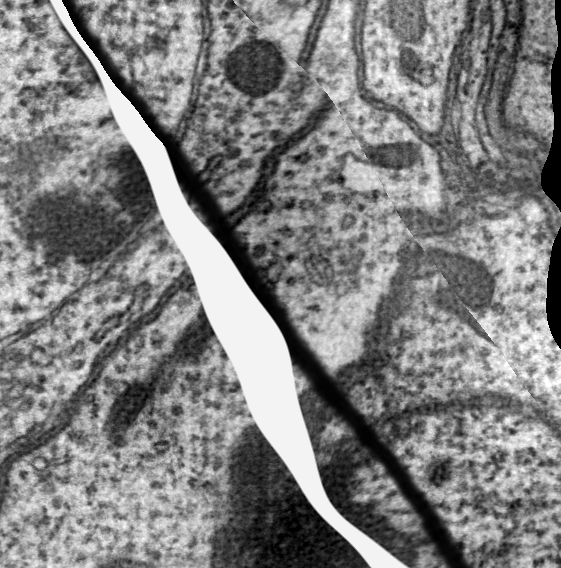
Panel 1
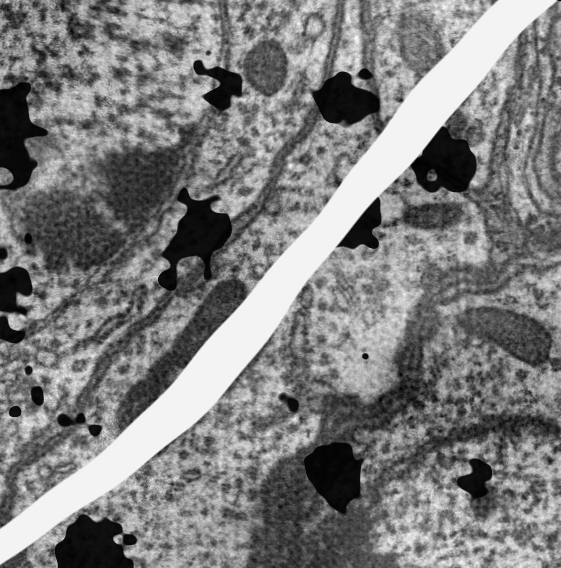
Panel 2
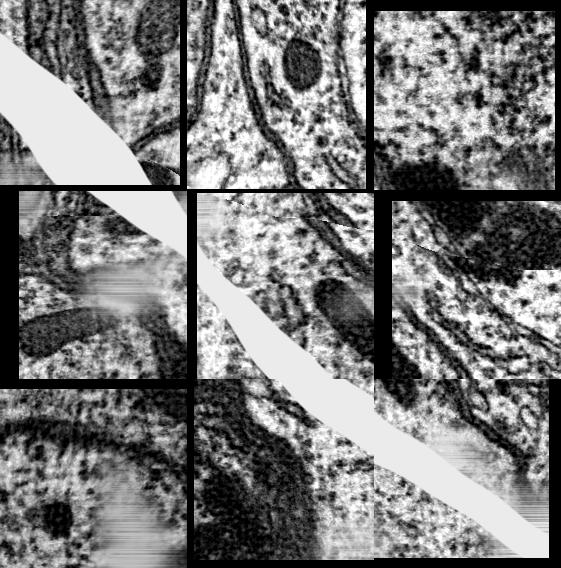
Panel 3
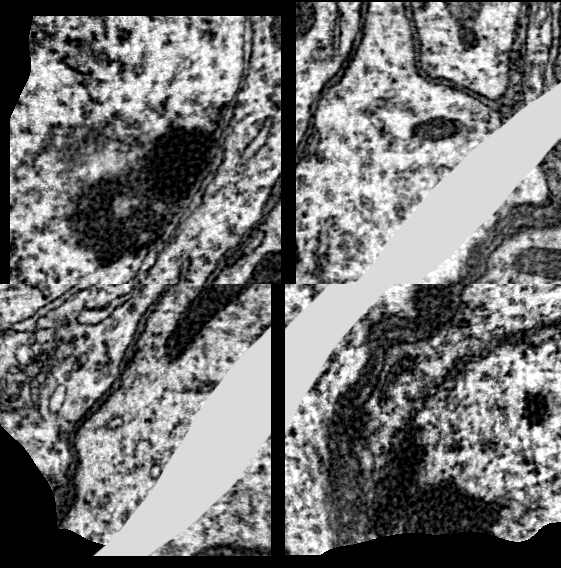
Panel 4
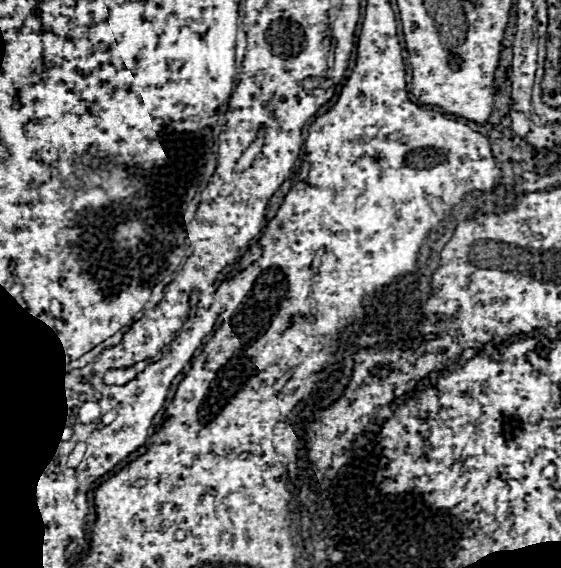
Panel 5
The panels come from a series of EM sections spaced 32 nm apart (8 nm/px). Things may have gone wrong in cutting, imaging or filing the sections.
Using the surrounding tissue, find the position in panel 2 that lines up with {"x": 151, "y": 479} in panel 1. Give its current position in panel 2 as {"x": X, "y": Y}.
{"x": 180, "y": 508}

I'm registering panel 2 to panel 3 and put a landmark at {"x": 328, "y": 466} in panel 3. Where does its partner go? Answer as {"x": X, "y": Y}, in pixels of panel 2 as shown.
{"x": 230, "y": 479}

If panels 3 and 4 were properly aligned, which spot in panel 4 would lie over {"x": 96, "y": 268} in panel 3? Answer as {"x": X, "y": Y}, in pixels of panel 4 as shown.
{"x": 527, "y": 207}

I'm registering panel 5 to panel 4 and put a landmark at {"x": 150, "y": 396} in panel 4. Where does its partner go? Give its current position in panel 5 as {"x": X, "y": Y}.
{"x": 178, "y": 461}

